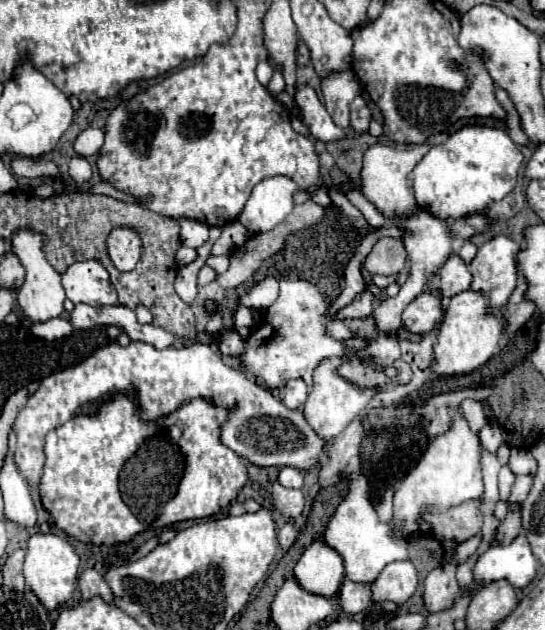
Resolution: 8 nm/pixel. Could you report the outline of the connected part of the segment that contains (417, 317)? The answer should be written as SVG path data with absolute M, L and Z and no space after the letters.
M425 291L411 301L403 311L403 327L411 333L429 333L443 321L445 309L441 307L441 295Z

